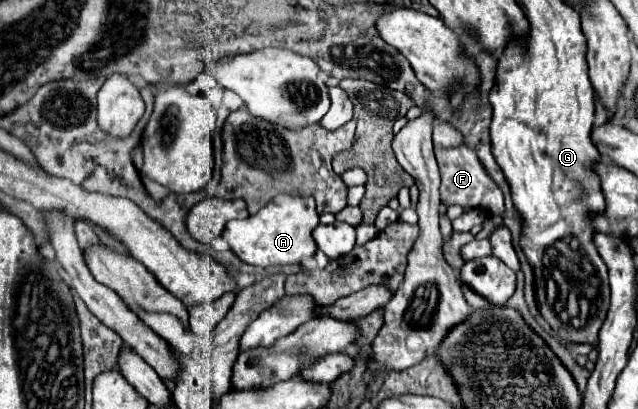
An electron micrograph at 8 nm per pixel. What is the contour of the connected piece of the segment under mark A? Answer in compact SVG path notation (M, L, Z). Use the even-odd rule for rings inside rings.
M277 195L255 215L225 225L221 237L229 243L231 251L249 265L257 265L257 267L289 265L289 263L301 263L305 257L315 255L317 245L311 237L311 231L317 225L319 225L319 215L315 211L313 197Z

